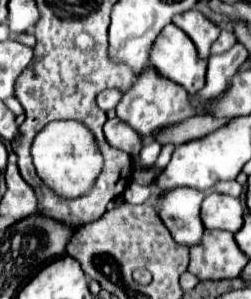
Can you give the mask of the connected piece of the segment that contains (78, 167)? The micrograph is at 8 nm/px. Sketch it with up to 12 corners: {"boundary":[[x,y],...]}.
{"boundary":[[77,120],[49,122],[31,148],[57,196],[91,190],[103,156]]}

